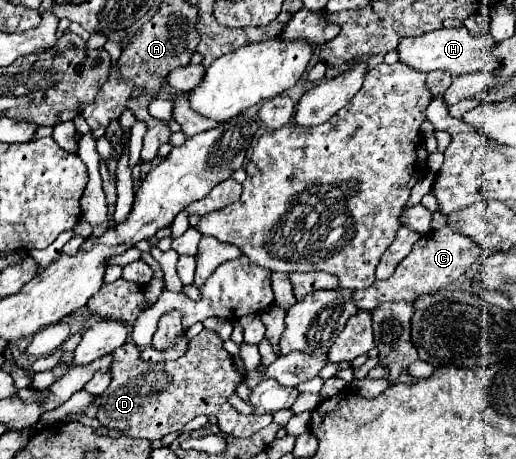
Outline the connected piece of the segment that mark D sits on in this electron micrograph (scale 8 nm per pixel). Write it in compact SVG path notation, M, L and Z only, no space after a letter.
M202 330L190 340L190 348L174 362L144 362L136 344L126 342L116 350L112 362L112 382L100 398L98 422L108 430L120 430L128 438L162 440L170 432L182 430L200 414L216 416L224 434L252 436L272 422L272 416L242 416L228 404L228 396L244 380L234 368L232 356L224 350L224 340L212 332Z

